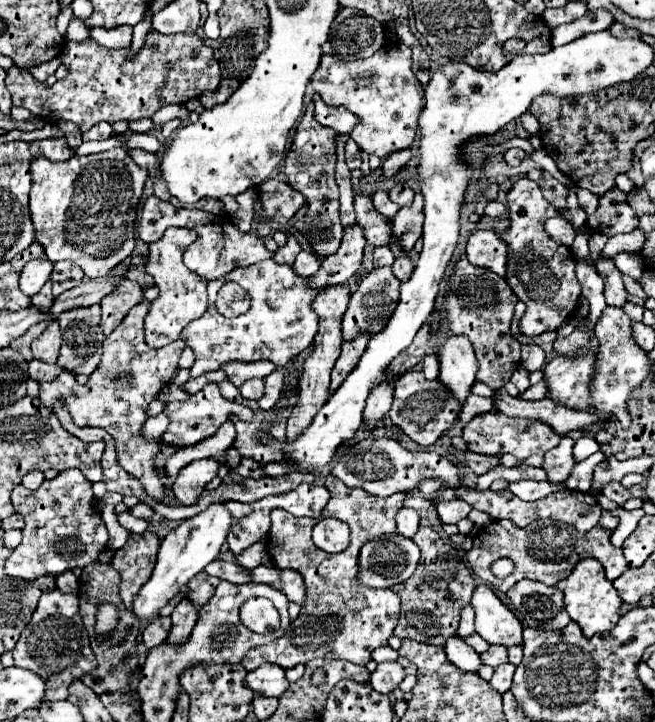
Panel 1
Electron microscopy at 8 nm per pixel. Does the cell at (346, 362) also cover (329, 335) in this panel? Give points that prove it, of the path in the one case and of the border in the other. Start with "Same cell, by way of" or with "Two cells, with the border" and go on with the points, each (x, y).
Two cells, with the border (330, 394), (330, 376), (333, 367), (335, 366), (335, 363), (337, 362), (339, 355), (341, 354), (342, 344), (344, 342)

